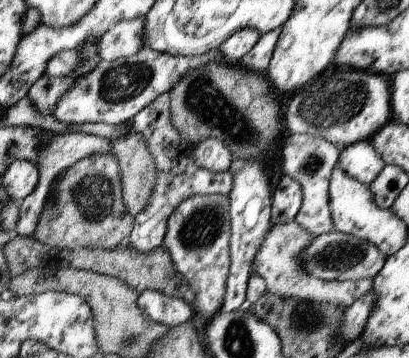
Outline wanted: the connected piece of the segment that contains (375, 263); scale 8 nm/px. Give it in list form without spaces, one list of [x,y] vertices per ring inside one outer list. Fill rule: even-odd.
[[[334,230],[330,234],[314,237],[302,255],[302,262],[304,270],[320,280],[359,281],[377,277],[385,265],[386,257],[368,241]]]

